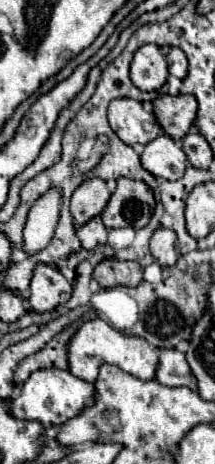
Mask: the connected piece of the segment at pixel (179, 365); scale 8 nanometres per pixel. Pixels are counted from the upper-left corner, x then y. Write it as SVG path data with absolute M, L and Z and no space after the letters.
M161 349L159 351L159 369L157 381L167 387L189 387L197 391L197 379L191 373L187 359L177 349Z

